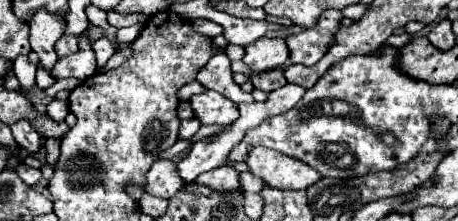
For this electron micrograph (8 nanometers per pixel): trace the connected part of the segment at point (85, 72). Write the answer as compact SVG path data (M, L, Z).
M81 35L79 51L59 59L55 63L55 67L51 69L51 77L53 79L77 77L77 79L85 81L87 77L95 75L95 69L97 69L97 63L95 63L95 53L91 49L91 43L85 39L85 35Z

